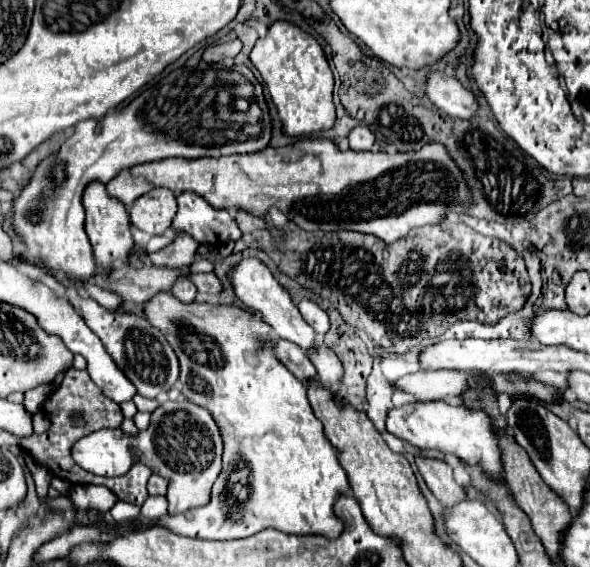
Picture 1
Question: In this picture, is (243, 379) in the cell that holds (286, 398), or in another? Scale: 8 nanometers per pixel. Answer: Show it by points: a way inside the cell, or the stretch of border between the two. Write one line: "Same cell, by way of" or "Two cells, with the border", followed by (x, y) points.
Same cell, by way of (253, 381)

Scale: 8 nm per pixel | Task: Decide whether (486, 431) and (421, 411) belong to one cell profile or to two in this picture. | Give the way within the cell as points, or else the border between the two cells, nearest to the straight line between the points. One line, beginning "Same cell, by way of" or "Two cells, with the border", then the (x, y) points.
Same cell, by way of (454, 416)

